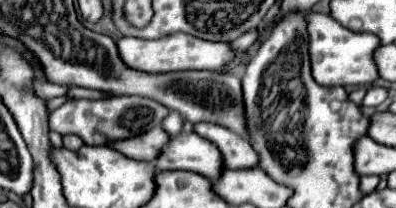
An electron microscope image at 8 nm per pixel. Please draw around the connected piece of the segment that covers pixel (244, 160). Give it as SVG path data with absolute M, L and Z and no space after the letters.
M211 123L195 125L195 133L213 141L221 149L227 169L251 169L259 165L259 155L251 147L251 143L241 139L237 133Z

